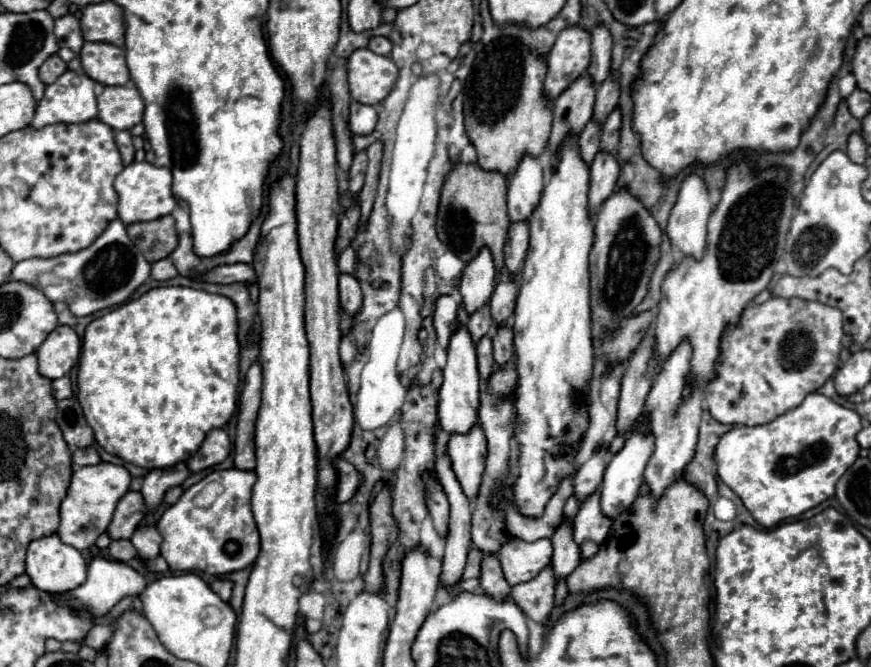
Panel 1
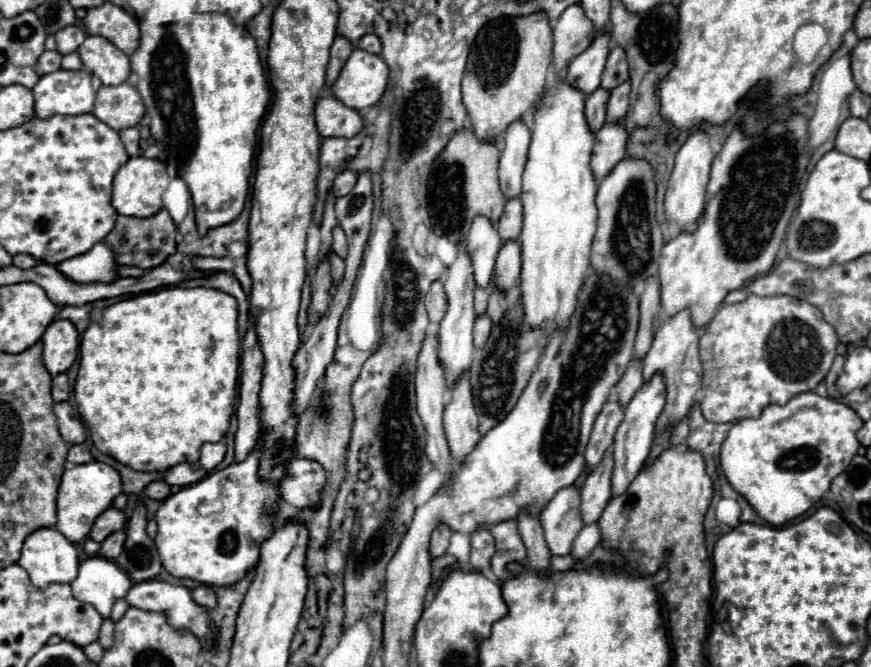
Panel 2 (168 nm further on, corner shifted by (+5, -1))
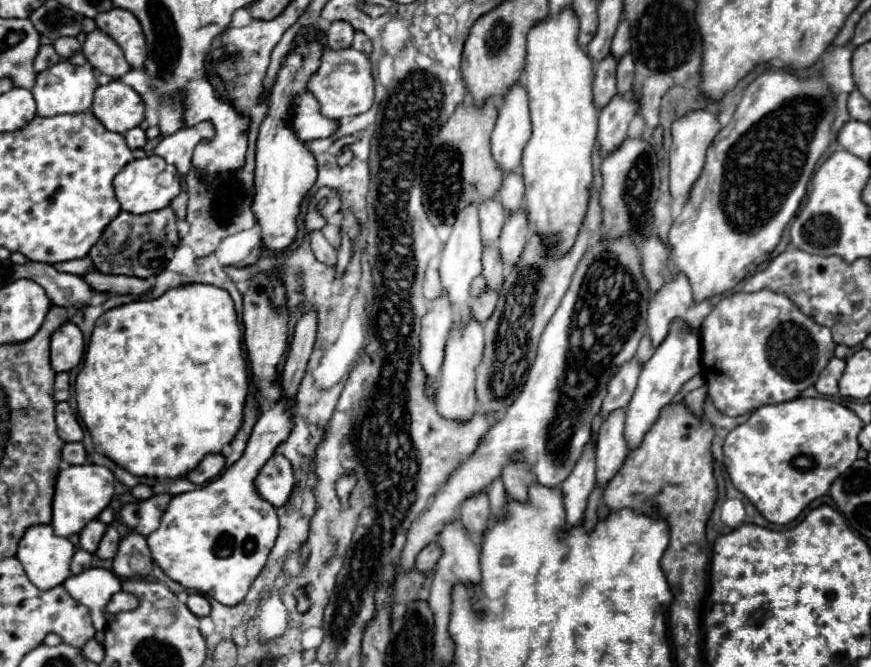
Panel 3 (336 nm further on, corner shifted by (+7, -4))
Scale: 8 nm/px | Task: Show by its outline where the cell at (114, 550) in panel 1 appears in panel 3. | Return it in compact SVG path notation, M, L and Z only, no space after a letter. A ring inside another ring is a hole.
M110 525L110 527L106 529L106 533L104 533L98 549L96 549L96 555L98 555L100 559L112 559L112 557L116 555L116 551L118 551L118 543L120 543L120 535L118 535L116 527Z

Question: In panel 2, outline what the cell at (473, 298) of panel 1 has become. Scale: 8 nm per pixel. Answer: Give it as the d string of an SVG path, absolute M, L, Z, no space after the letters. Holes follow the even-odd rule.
M476 216L466 242L468 242L468 254L472 258L472 266L474 266L476 284L486 288L494 272L496 254L502 246L502 238L496 230L496 222L492 222L486 216Z

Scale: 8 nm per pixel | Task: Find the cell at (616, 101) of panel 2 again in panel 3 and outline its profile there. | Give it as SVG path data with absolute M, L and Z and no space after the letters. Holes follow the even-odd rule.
M630 55L622 57L618 61L618 73L616 73L616 83L618 83L618 93L626 95L632 89L632 81L634 81L634 61Z

